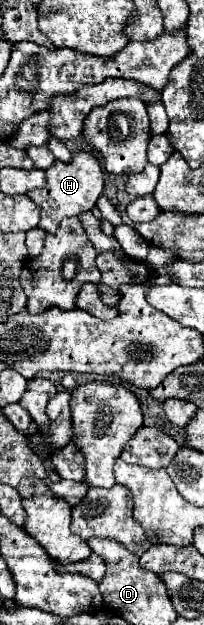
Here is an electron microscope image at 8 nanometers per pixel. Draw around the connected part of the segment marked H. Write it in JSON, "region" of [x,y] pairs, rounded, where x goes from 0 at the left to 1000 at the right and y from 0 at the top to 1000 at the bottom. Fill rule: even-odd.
{"region":[[[392,242],[392,245],[363,245],[353,261],[275,258],[225,274],[225,299],[137,306],[127,312],[196,331],[186,363],[225,373],[275,373],[275,366],[294,363],[294,354],[314,347],[363,347],[412,338],[441,338],[471,328],[480,315],[500,312],[500,299],[510,299],[510,277],[490,270],[490,261],[471,258],[471,251],[451,245]]]}

